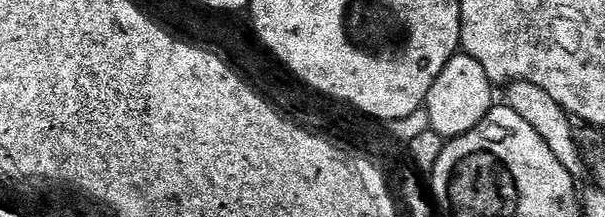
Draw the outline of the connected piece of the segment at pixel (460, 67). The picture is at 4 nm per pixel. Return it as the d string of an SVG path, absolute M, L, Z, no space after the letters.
M457 52L456 56L448 60L446 67L442 67L438 79L434 79L428 92L426 108L432 116L431 132L444 137L443 139L466 135L474 127L478 127L478 123L482 123L484 116L494 107L492 92L492 80L486 75L482 63L478 63L478 59L474 59L469 53Z

